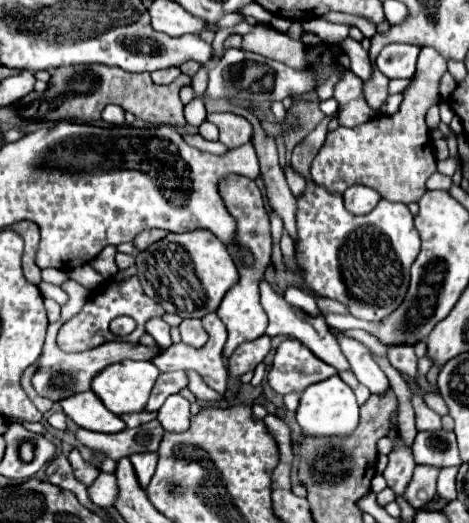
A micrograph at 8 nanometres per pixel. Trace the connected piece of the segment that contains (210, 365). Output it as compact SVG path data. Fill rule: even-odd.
M216 314L204 316L204 330L208 332L208 342L200 349L187 346L183 342L172 344L152 362L162 372L166 370L198 370L202 380L216 392L226 392L228 370L222 362L222 346L226 342L226 326Z

